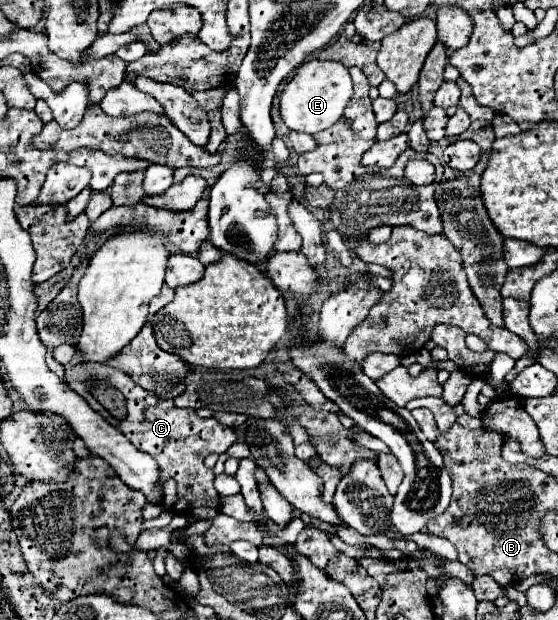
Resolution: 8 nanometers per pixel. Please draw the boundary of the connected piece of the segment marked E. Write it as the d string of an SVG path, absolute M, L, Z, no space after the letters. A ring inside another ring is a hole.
M315 58L305 62L297 70L297 74L289 80L289 84L283 88L281 118L295 132L317 134L325 128L331 128L341 118L351 96L353 96L353 82L351 82L349 70L341 62Z

